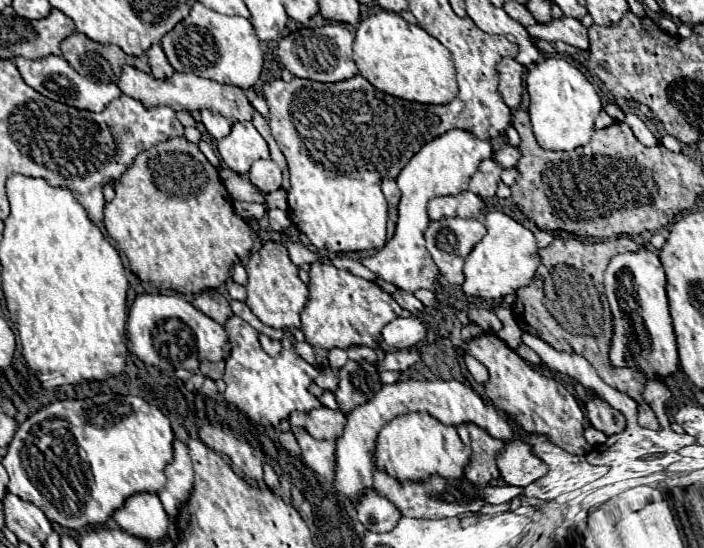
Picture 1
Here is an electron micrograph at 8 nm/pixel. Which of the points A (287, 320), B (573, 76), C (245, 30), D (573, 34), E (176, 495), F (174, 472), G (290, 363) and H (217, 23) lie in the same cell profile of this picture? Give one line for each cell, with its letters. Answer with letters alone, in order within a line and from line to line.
A
B
C H
D
E F
G

